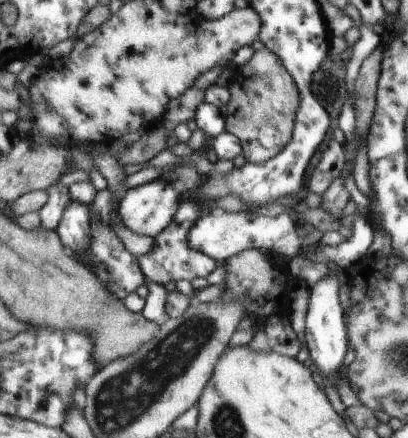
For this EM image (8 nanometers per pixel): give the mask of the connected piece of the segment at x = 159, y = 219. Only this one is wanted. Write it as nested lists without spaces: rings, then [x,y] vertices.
[[[165,179],[153,180],[128,189],[119,202],[119,216],[122,222],[136,236],[157,237],[170,226],[182,202],[183,192],[176,190],[174,184]]]

